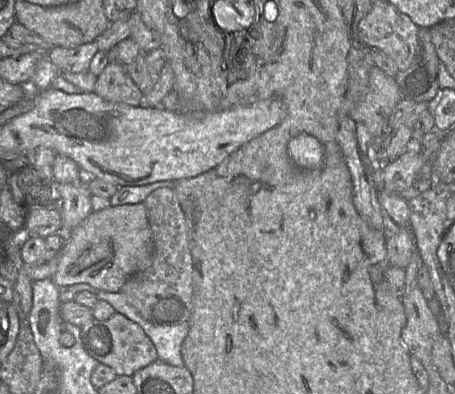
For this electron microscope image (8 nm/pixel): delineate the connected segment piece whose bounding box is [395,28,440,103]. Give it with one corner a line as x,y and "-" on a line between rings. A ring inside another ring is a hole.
420,28
418,51
407,70
399,71
395,80
400,88
402,100
430,103
439,93
438,64
430,28

